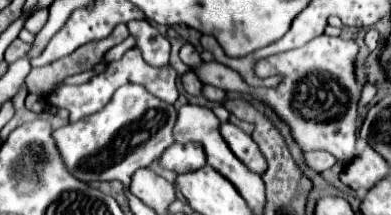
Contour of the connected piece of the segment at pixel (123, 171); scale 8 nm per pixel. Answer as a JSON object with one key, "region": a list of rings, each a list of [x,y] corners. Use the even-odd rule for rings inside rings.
{"region":[[[125,85],[115,91],[111,101],[97,113],[79,119],[77,123],[67,123],[53,131],[55,143],[67,169],[81,181],[97,181],[105,177],[107,181],[119,179],[129,187],[131,175],[151,165],[167,147],[175,143],[173,127],[177,121],[177,109],[161,99],[149,95],[143,87]]]}

